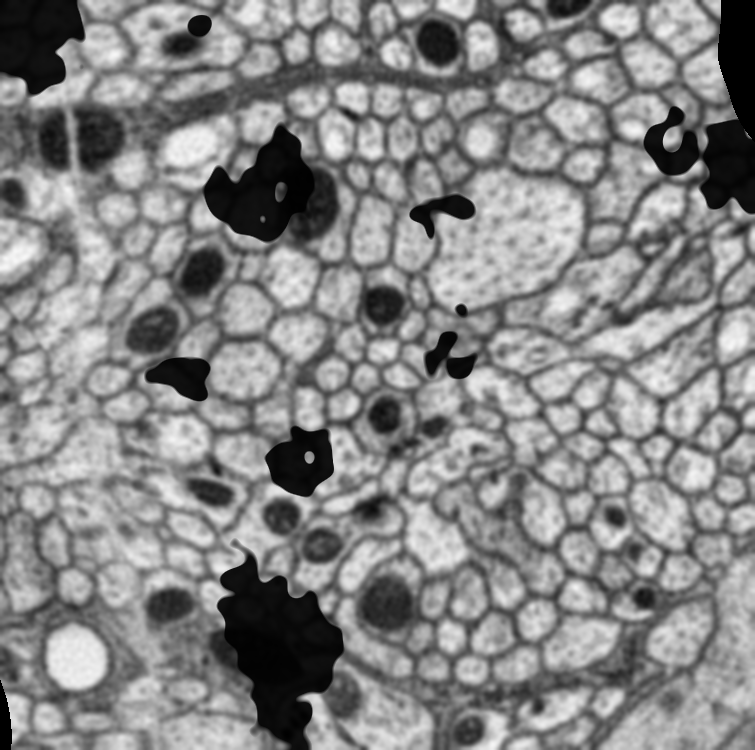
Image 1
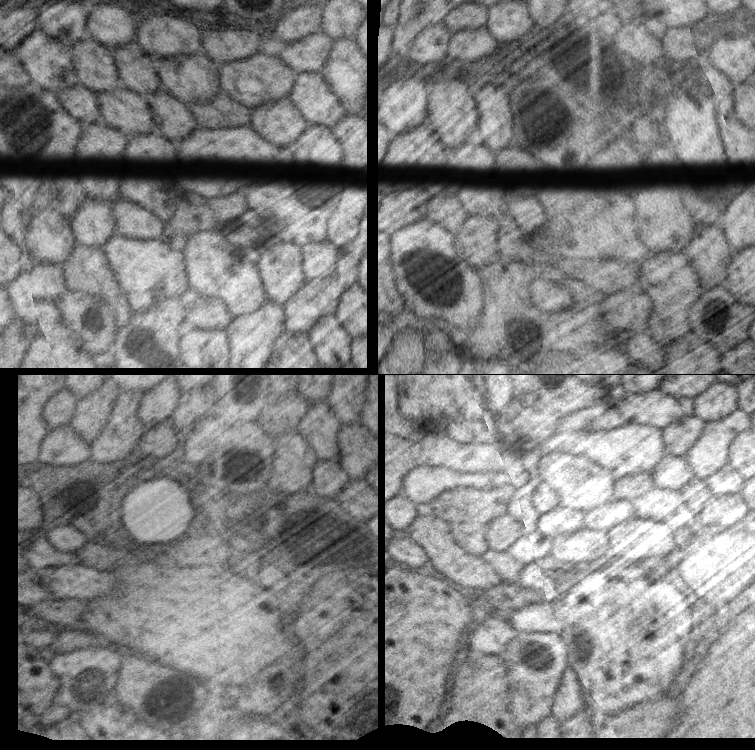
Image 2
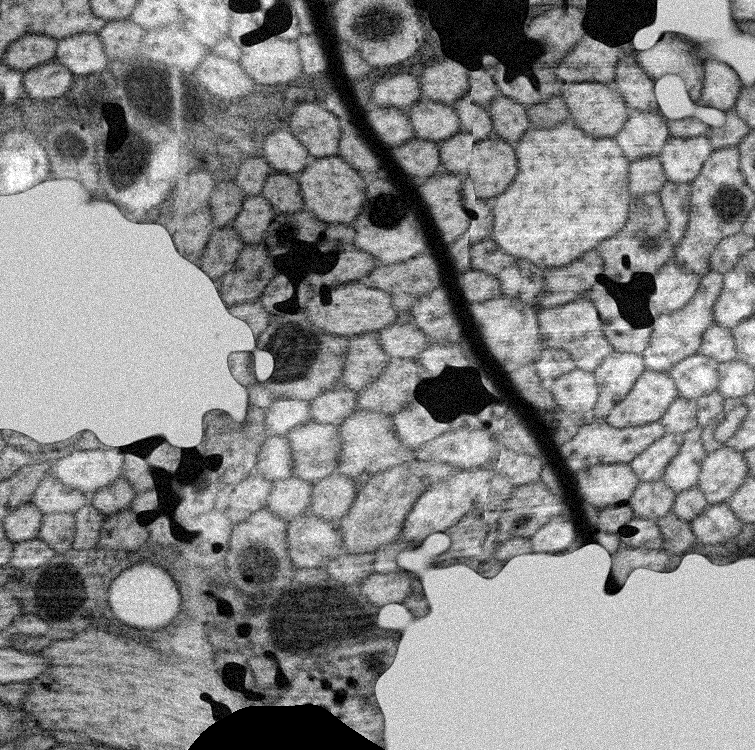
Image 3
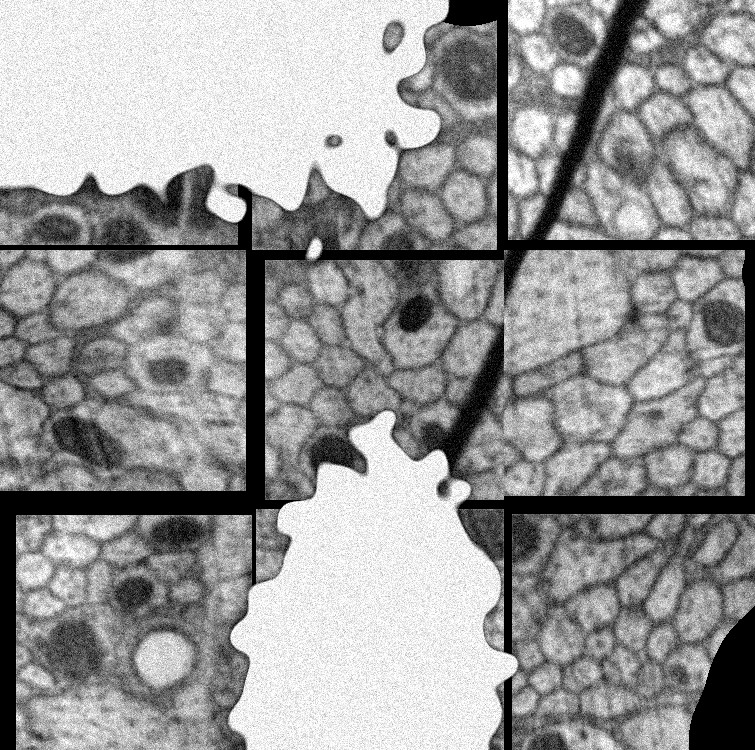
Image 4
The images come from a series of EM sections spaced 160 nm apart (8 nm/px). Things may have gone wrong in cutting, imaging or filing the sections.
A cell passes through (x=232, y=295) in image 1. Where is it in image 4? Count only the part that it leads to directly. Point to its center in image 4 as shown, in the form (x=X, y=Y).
(x=371, y=396)

